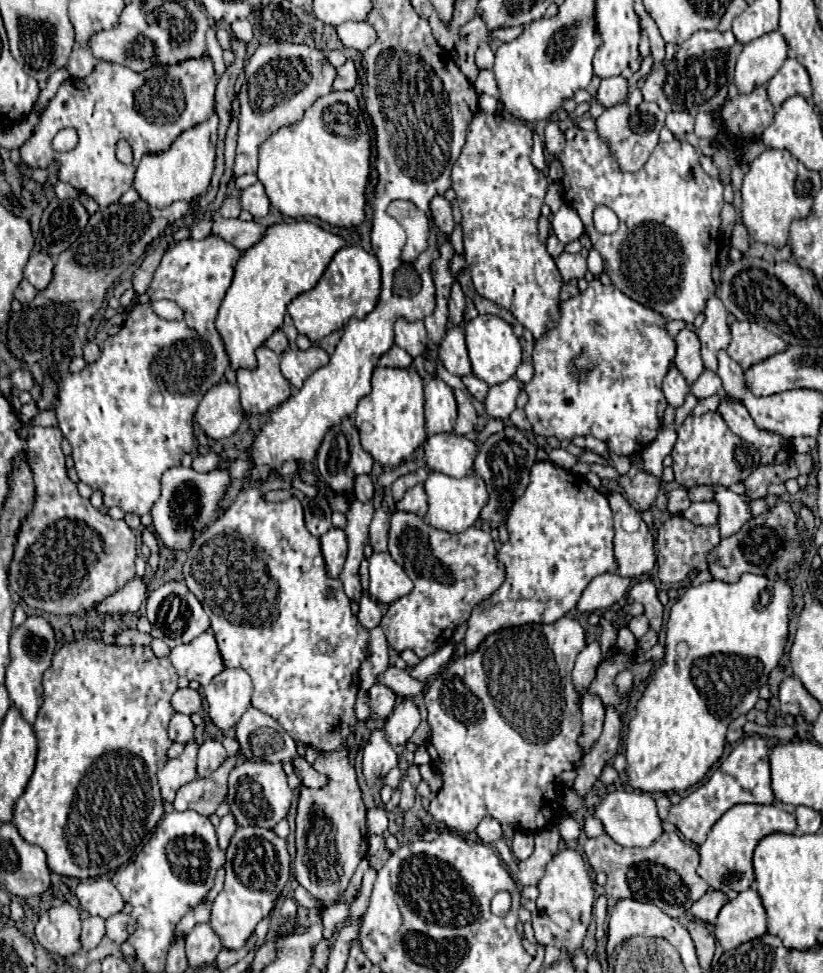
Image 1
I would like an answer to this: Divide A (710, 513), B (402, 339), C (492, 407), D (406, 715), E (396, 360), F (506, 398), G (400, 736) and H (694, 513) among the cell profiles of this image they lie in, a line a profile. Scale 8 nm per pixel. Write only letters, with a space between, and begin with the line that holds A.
A H
B
C F
D G
E

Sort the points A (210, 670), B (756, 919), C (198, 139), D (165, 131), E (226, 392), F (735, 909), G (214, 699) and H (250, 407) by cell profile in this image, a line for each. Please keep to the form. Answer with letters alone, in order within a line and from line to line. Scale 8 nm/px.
A
B F
C
D
E
G
H

